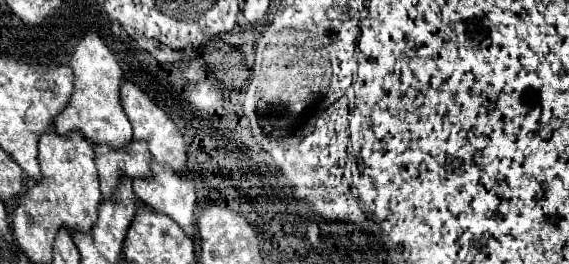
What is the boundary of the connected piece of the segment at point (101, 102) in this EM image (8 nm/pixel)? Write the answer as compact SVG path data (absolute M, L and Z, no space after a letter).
M83 33L69 63L75 77L75 89L67 107L53 119L55 131L63 135L69 133L71 129L79 129L93 143L107 143L113 149L125 147L133 137L131 123L119 101L119 83L123 79L123 73L115 57L111 55L111 51L97 33Z

